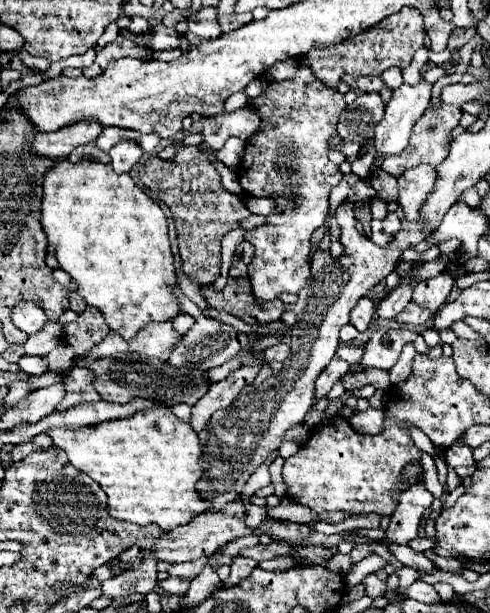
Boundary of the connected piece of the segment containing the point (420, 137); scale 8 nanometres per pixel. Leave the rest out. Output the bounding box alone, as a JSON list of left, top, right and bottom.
[379,104,463,178]

